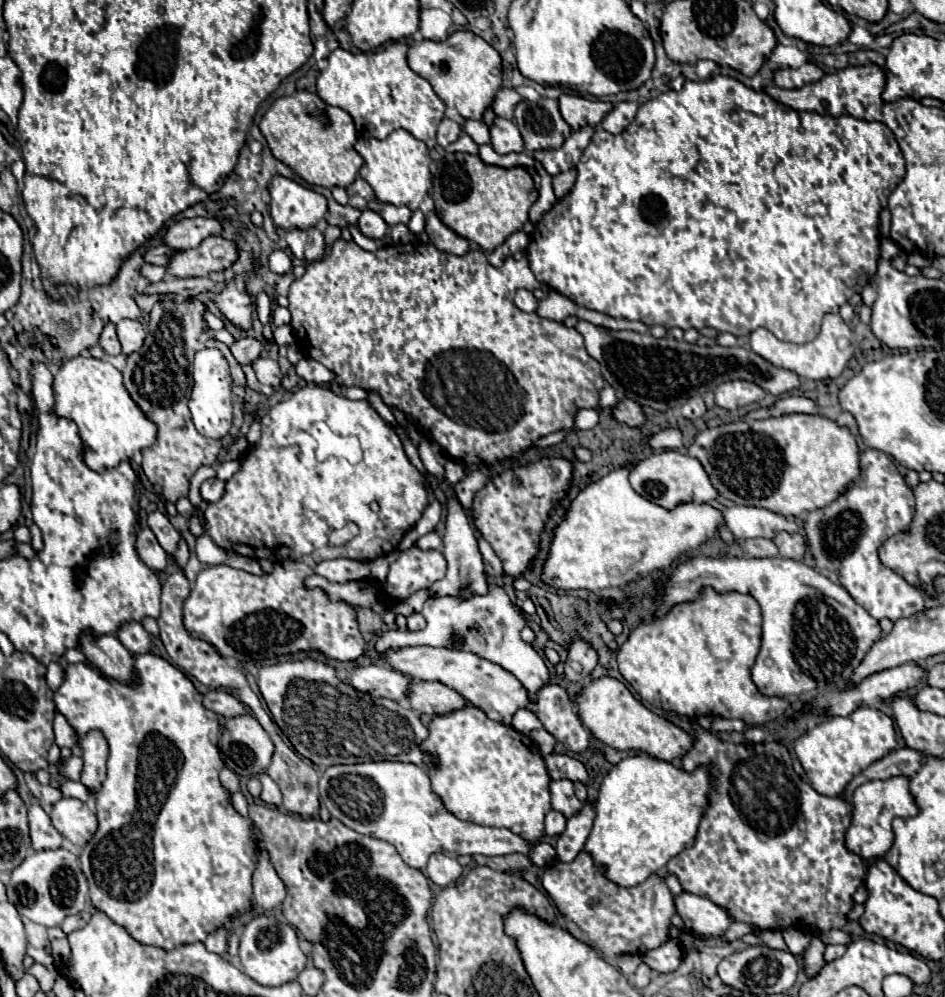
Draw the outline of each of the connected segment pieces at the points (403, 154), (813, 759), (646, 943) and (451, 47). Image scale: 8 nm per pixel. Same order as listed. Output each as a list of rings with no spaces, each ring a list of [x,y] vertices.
[[[394,130],[386,140],[358,140],[356,142],[356,152],[364,158],[364,164],[360,168],[360,176],[372,186],[376,198],[386,204],[394,206],[408,206],[412,212],[418,210],[420,202],[428,194],[430,188],[430,154],[428,148],[422,140],[414,138],[406,130]]]
[[[858,708],[846,718],[826,718],[802,734],[796,744],[796,756],[806,770],[810,786],[824,796],[840,796],[846,784],[866,770],[872,762],[884,758],[896,748],[896,730],[890,716],[876,708]]]
[[[580,852],[570,864],[548,866],[542,884],[560,914],[572,920],[586,934],[588,944],[608,960],[616,960],[622,954],[642,956],[670,940],[670,920],[676,914],[676,906],[666,880],[658,874],[634,888],[622,888],[610,882],[586,852]]]
[[[468,30],[454,32],[444,42],[422,40],[418,44],[410,44],[408,66],[426,78],[440,100],[446,106],[454,106],[462,118],[482,120],[482,112],[490,108],[496,90],[502,86],[500,54],[486,40]]]

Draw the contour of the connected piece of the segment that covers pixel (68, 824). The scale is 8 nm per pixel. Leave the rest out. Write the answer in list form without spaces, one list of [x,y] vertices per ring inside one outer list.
[[[62,798],[53,805],[52,824],[54,828],[76,846],[86,846],[96,834],[98,820],[90,806],[76,798]]]

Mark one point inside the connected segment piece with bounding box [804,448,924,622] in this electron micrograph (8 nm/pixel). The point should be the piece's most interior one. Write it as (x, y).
(844, 537)

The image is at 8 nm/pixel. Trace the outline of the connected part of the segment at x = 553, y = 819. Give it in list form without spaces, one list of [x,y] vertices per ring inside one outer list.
[[[550,810],[546,814],[546,834],[548,836],[558,836],[562,834],[566,828],[566,816],[562,812],[556,812],[556,810]]]

